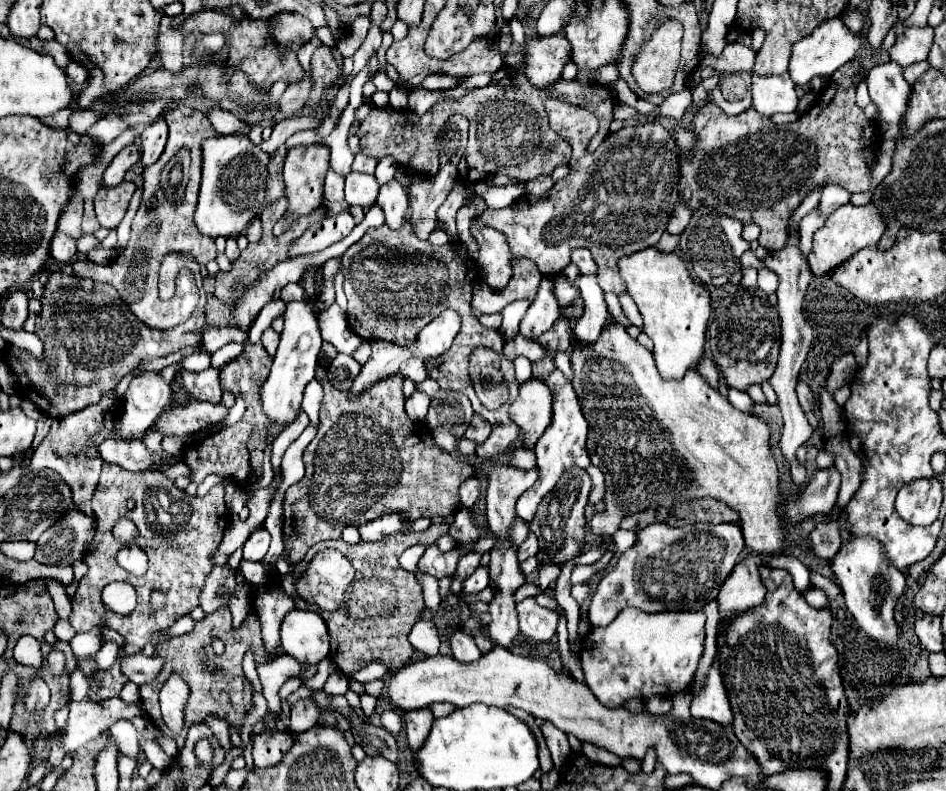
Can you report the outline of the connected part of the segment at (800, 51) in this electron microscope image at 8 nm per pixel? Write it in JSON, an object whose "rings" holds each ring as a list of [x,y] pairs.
{"rings":[[[839,17],[835,19],[827,19],[823,21],[819,27],[813,29],[811,35],[803,37],[801,41],[797,41],[791,49],[791,61],[789,61],[789,75],[793,79],[795,85],[807,85],[811,81],[811,77],[829,77],[833,75],[841,65],[845,65],[847,61],[853,59],[853,55],[865,45],[865,37],[847,31],[847,27],[843,25],[843,21]]]}

